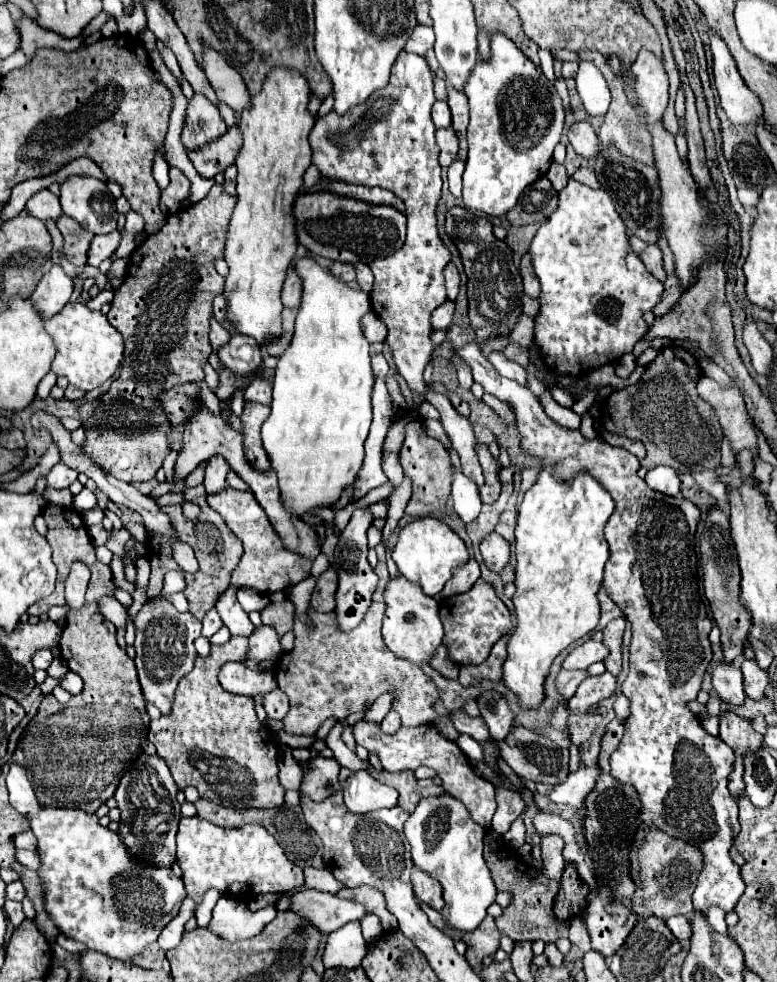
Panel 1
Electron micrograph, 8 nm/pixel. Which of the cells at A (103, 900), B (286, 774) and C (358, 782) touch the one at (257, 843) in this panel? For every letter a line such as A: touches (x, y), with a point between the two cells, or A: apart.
A: touches (184, 887)
B: apart
C: apart

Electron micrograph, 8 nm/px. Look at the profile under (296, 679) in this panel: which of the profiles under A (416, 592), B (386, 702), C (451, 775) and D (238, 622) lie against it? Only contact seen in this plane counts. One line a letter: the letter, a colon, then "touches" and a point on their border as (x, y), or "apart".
A: touches (387, 646)
B: touches (379, 696)
C: touches (417, 725)
D: apart

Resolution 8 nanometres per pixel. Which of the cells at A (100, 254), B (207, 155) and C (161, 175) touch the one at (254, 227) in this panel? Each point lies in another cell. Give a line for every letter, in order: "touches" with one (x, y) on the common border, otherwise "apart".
A: apart
B: touches (241, 146)
C: apart

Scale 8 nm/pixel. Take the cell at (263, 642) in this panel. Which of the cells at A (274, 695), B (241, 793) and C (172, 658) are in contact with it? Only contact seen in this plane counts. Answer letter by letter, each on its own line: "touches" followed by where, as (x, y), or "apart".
A: apart
B: touches (247, 648)
C: apart

